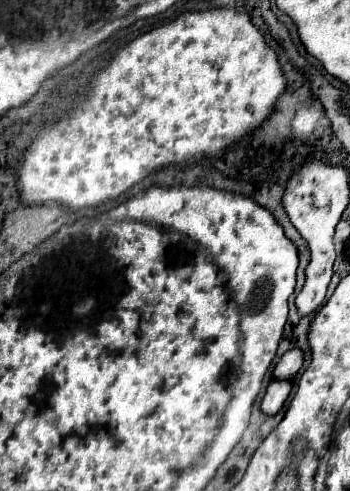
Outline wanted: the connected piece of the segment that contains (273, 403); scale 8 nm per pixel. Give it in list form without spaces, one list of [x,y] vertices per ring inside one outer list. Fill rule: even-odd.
[[[273,378],[265,390],[265,396],[263,396],[263,402],[261,402],[261,410],[267,414],[267,416],[273,416],[281,410],[283,402],[287,400],[289,392],[291,392],[291,386],[293,382],[291,380],[279,380],[279,378]]]

